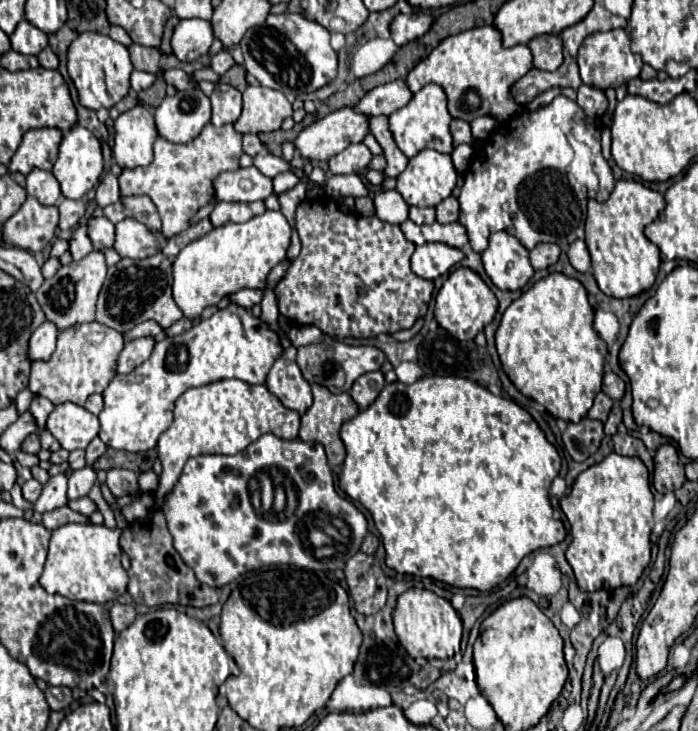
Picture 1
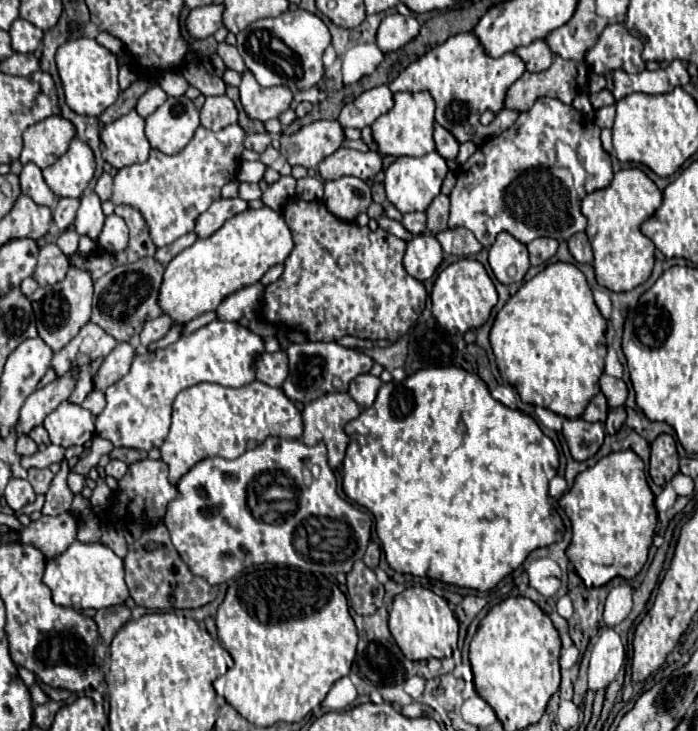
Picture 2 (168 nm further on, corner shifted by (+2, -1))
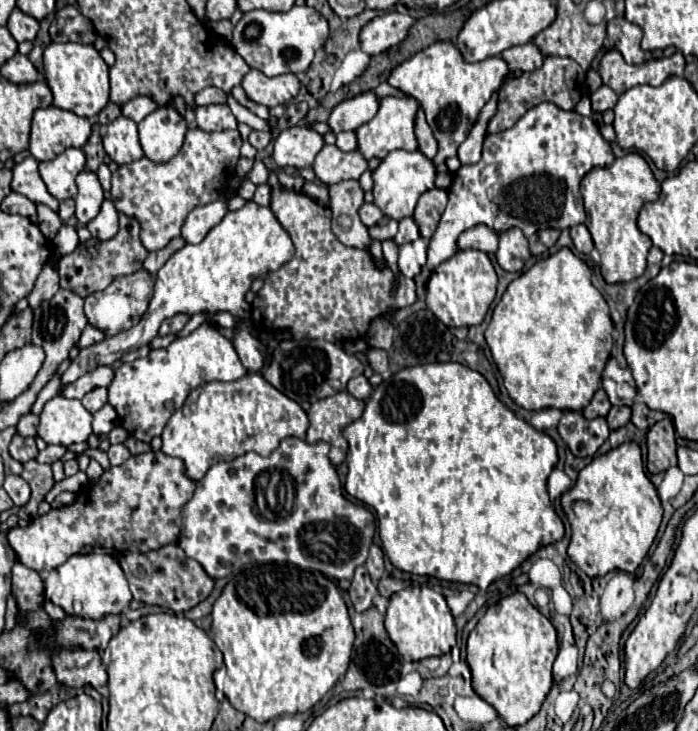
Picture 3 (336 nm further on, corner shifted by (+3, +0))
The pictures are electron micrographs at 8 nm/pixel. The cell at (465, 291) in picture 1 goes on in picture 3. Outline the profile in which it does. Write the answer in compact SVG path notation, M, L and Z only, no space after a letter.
M459 250L453 258L439 264L427 282L427 308L445 326L475 326L481 324L493 298L497 274L489 256L481 250Z

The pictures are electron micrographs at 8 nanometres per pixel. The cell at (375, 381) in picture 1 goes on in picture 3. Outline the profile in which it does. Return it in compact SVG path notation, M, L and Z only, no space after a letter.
M357 376L357 378L351 378L349 384L347 384L347 392L353 394L355 398L359 400L365 400L369 398L371 394L371 386L369 386L369 380L365 376Z

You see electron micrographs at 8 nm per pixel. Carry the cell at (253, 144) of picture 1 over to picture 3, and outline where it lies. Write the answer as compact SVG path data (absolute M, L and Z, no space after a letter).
M253 130L253 132L249 134L249 142L251 142L251 146L257 148L259 152L267 148L267 144L271 142L271 138L273 138L271 132L259 132L259 130Z

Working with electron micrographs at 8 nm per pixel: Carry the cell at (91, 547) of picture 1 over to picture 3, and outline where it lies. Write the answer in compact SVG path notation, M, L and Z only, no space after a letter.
M75 554L65 564L51 570L45 578L45 598L61 606L67 616L103 618L107 614L121 614L133 600L127 578L121 566L109 554Z

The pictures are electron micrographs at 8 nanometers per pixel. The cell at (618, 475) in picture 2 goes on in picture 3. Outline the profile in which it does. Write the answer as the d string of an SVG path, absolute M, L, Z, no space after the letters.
M625 442L593 458L579 472L575 486L561 496L561 506L573 530L567 554L591 578L613 570L635 572L647 556L663 518L661 500L643 470L637 442Z

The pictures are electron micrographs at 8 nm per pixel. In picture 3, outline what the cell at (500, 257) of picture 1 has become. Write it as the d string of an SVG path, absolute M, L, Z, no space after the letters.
M509 228L501 234L499 250L497 250L497 262L507 272L519 272L525 262L531 258L527 238L519 228Z

